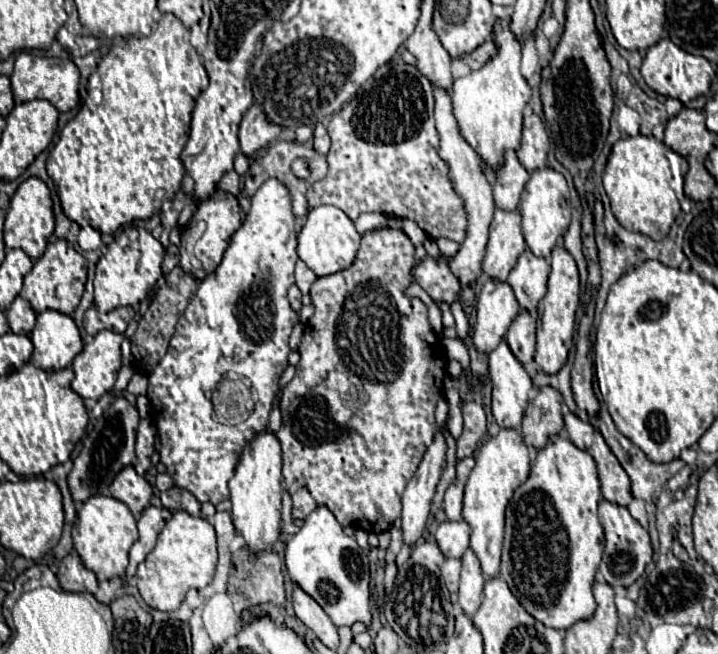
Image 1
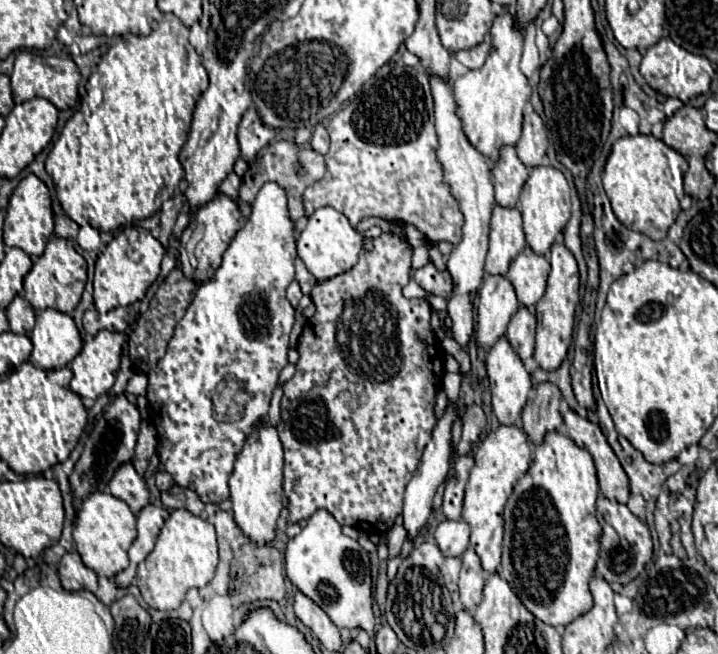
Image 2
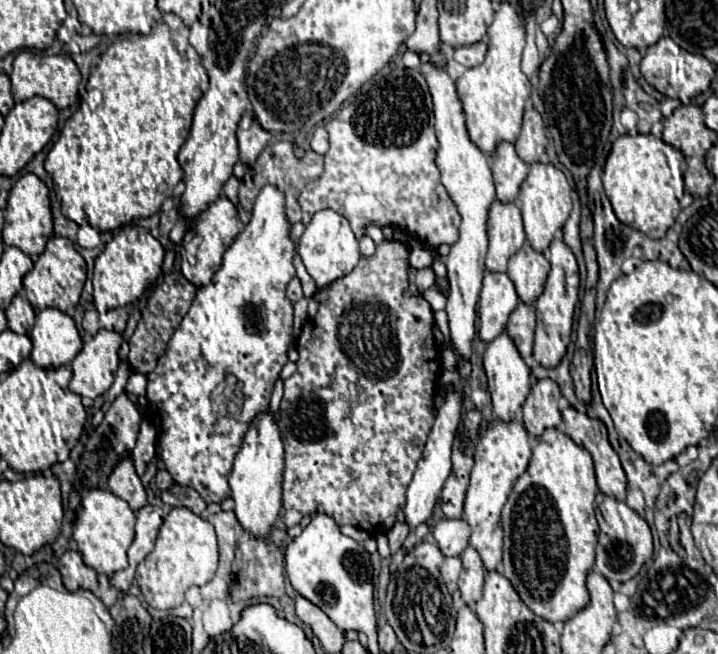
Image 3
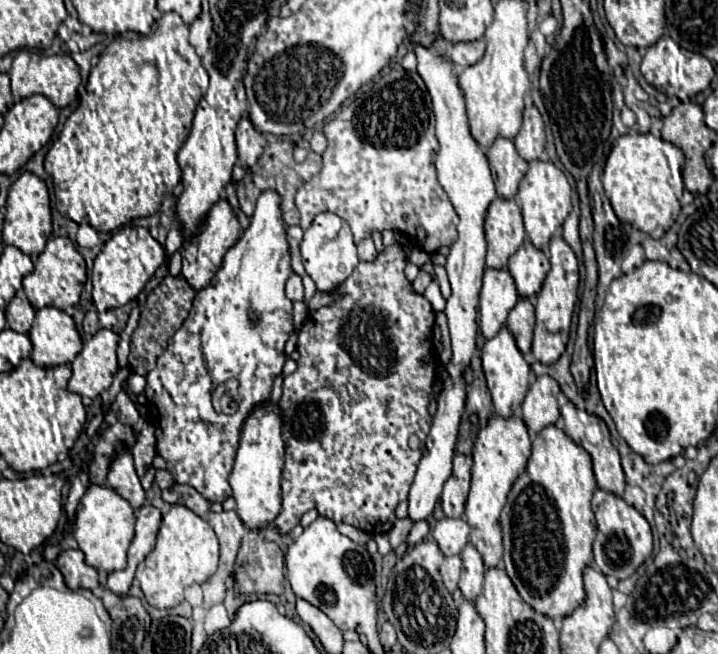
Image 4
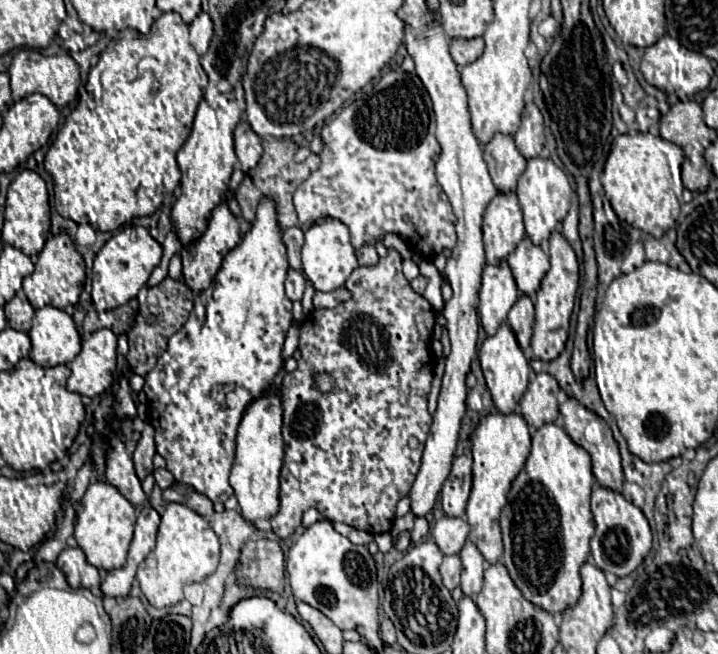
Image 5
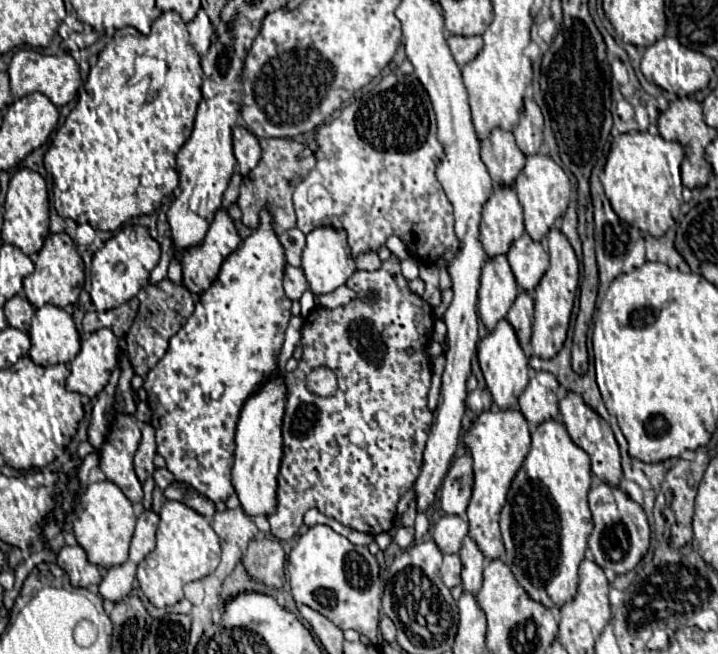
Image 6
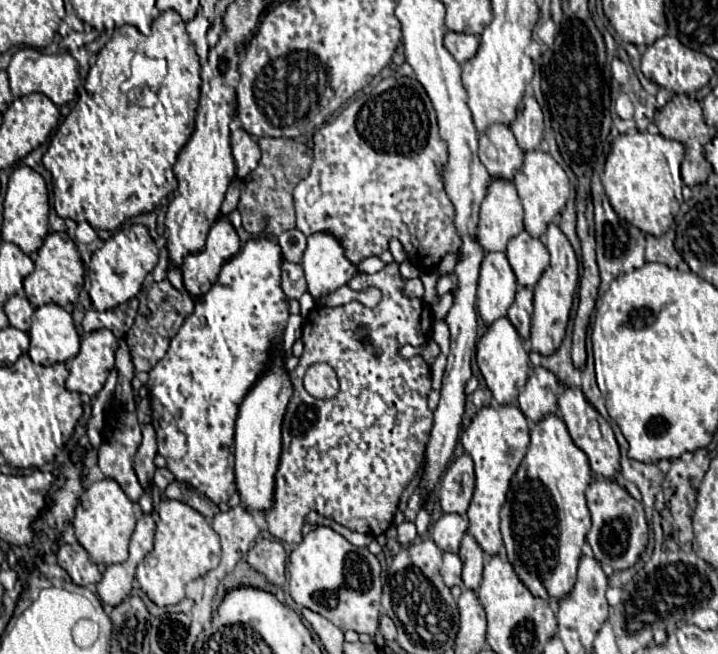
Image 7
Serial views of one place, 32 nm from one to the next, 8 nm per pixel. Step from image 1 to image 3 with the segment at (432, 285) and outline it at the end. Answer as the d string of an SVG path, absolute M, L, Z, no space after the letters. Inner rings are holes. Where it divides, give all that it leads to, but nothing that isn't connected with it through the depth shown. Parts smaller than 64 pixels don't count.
M422 268L422 270L418 270L418 274L416 274L416 286L418 286L418 290L420 292L424 292L428 286L432 286L434 282L436 282L436 274L434 274L434 270L432 268Z

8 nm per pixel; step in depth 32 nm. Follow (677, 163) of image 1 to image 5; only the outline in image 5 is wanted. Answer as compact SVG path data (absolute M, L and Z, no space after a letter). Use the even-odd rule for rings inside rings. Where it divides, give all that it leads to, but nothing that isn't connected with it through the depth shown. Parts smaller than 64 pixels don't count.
M648 132L620 134L612 142L612 150L602 174L604 192L616 216L654 238L662 238L664 232L676 224L674 215L682 205L683 161L683 150L672 142L662 140L660 136L652 136Z

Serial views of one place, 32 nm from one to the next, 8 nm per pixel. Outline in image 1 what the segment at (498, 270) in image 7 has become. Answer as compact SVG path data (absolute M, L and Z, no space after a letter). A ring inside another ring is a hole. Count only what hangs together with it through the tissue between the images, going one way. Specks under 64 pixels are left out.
M486 278L476 302L476 324L472 332L474 346L482 352L496 348L518 312L520 306L512 286L504 280Z

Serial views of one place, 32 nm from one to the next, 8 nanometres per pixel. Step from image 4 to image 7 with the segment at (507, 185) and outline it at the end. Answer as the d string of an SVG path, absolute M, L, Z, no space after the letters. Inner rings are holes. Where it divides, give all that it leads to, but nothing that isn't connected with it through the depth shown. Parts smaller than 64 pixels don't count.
M492 124L480 134L478 158L488 168L490 176L500 176L512 180L520 160L524 158L522 148L516 144L512 130L506 124Z

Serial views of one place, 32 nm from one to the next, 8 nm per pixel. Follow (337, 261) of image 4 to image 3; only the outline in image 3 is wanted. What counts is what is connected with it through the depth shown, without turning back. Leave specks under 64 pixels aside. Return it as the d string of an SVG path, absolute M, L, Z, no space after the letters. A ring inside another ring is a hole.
M320 210L320 212L316 212L316 216L312 216L310 224L306 226L306 230L298 242L298 252L302 256L302 262L308 270L308 274L314 278L318 288L328 288L332 282L348 276L360 260L358 240L350 230L348 220L344 220L344 216L340 216L332 210Z

